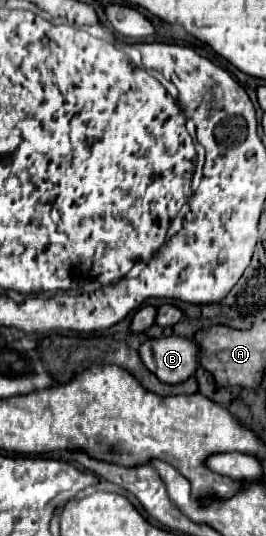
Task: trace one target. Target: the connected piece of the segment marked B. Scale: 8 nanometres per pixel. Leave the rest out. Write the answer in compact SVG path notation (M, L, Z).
M184 337L148 339L138 347L142 363L164 383L182 383L196 371L196 343Z

